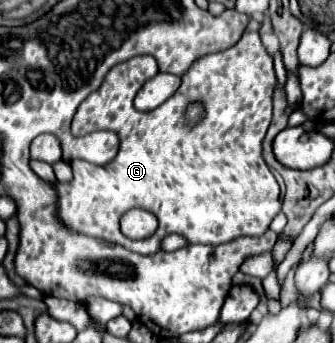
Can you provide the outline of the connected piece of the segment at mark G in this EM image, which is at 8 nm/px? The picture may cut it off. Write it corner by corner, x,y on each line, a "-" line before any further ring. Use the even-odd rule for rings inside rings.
247,32
235,46
203,56
181,78
179,90
169,100
165,100
165,104
151,112
139,112
133,106
133,98
137,90
155,74
157,62
153,56
137,56
133,60
121,62
111,68
101,88
87,96
85,102
81,102
71,124
73,136
85,136
95,130
113,130
119,134
121,152
105,166
95,166
85,160
71,162
73,180
55,186
57,218
61,218
61,224
73,232
125,246
137,254
157,252
161,238
167,234
179,234
187,238
189,244
209,246
225,244
239,236
261,236
269,228
271,220
281,212
281,200
279,184
261,156
261,140
271,122
271,94
277,78
273,70
273,58
261,44
259,32
-
191,100
201,100
207,110
203,122
199,122
195,128
185,124
185,106
-
131,208
143,208
155,214
159,226
151,236
143,240
131,240
123,236
119,220

